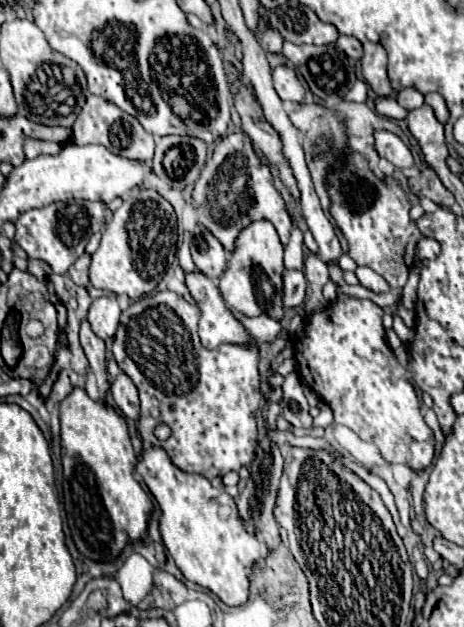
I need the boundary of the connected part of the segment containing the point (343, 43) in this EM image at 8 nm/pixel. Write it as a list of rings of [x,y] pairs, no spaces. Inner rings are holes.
[[[339,35],[339,39],[337,39],[337,47],[339,47],[349,59],[355,59],[355,61],[359,61],[361,55],[363,55],[363,47],[361,47],[361,43],[359,43],[355,37]]]

